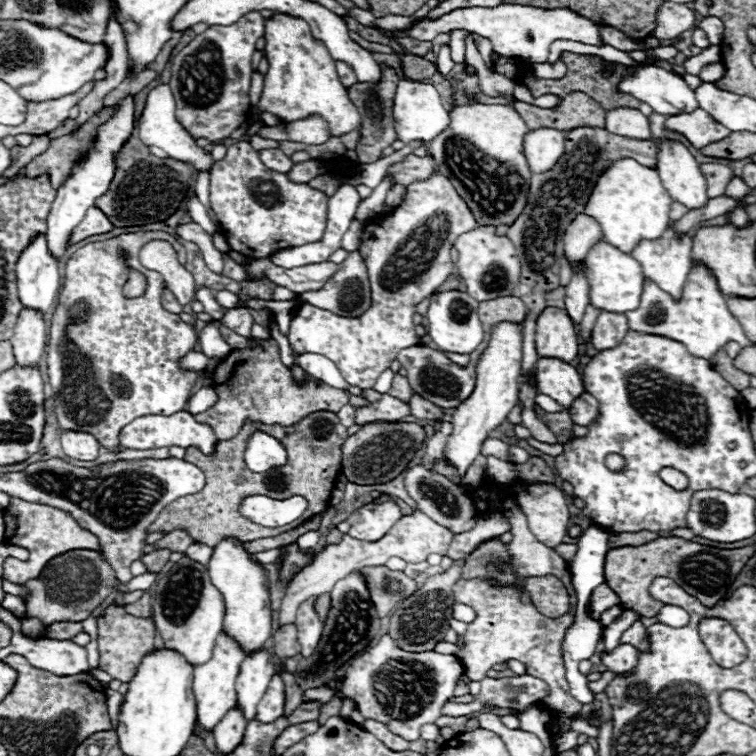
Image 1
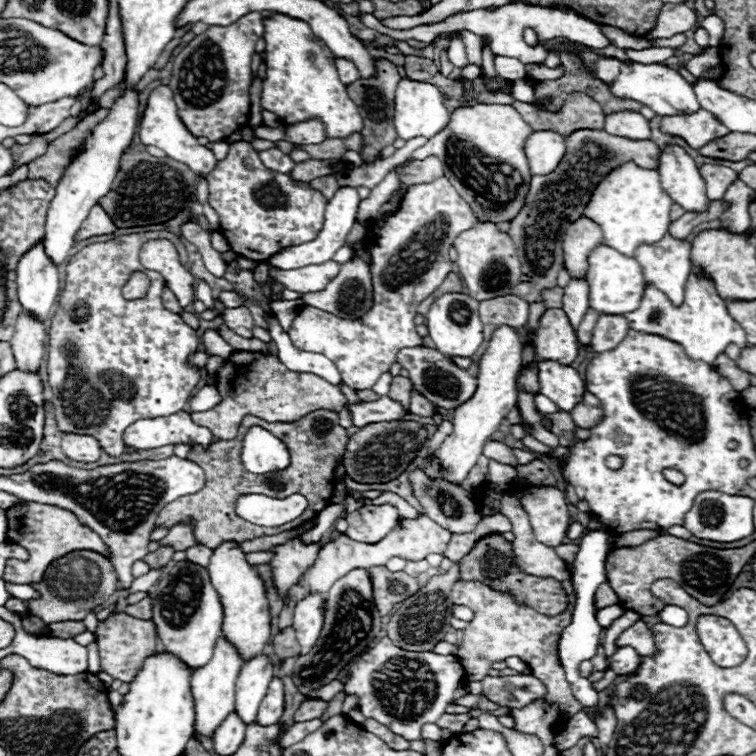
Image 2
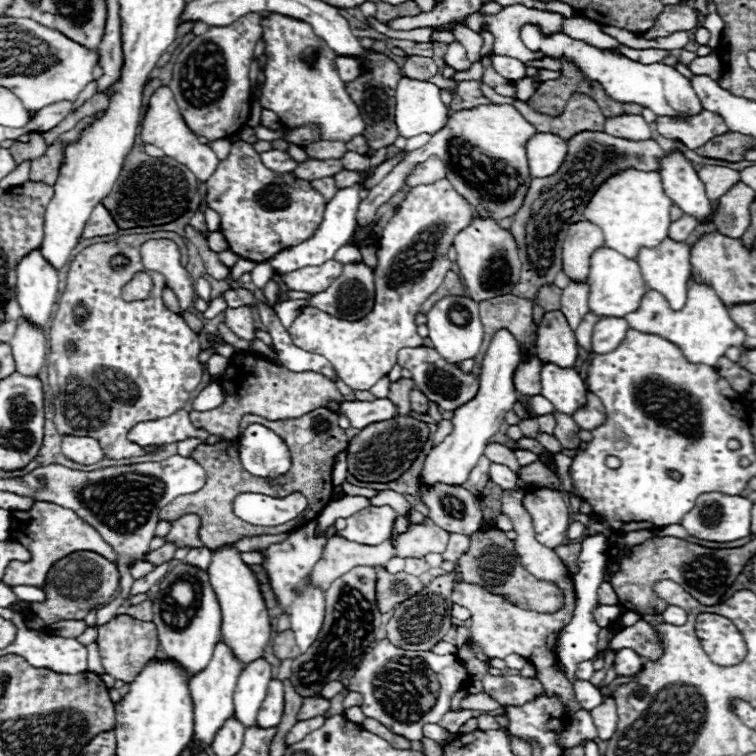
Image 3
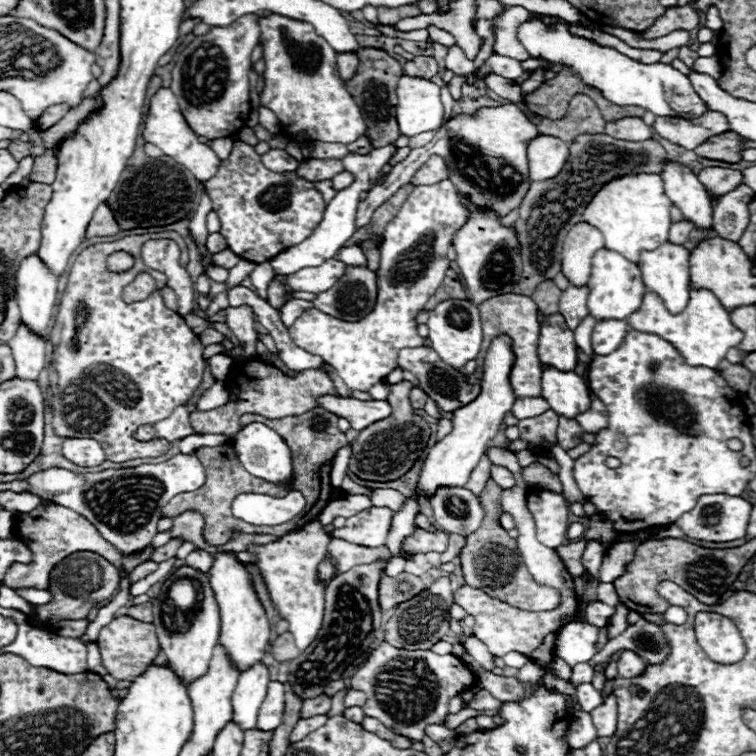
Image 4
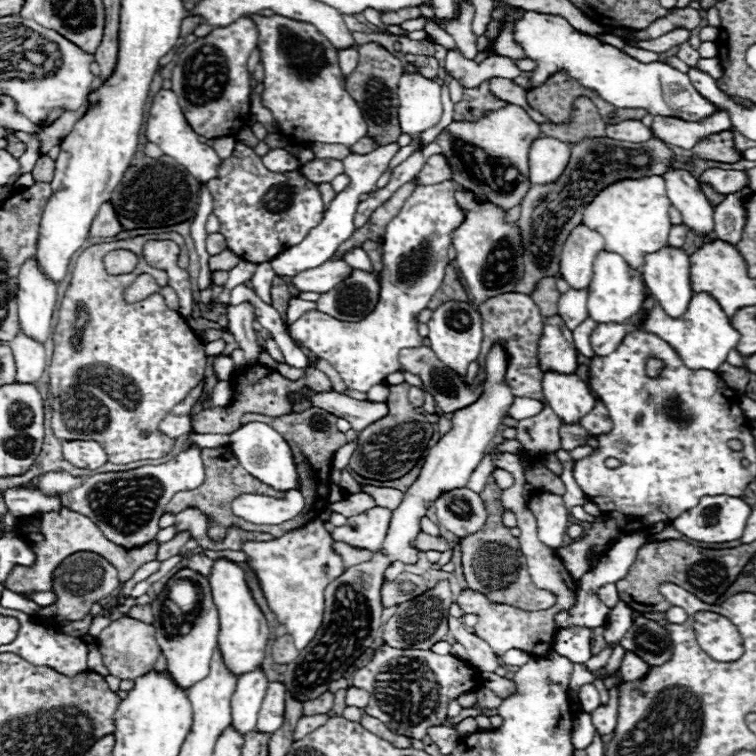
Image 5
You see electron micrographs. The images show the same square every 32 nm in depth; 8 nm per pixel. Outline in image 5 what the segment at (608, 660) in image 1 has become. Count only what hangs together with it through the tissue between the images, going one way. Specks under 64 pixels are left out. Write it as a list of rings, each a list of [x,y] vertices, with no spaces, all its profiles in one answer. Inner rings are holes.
[[[630,652],[624,654],[624,658],[620,662],[620,674],[622,674],[622,678],[626,678],[626,680],[638,680],[638,678],[646,676],[646,672],[648,672],[648,664],[642,658],[638,658],[636,654],[630,654]]]

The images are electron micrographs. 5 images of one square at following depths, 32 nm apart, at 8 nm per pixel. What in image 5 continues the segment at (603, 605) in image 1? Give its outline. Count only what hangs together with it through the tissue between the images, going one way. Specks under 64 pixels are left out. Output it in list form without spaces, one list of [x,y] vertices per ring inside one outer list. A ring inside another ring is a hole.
[[[606,584],[606,586],[602,586],[602,588],[598,590],[598,596],[600,596],[600,600],[602,600],[606,606],[610,606],[610,608],[616,606],[618,600],[620,600],[618,590],[616,590],[614,584]]]

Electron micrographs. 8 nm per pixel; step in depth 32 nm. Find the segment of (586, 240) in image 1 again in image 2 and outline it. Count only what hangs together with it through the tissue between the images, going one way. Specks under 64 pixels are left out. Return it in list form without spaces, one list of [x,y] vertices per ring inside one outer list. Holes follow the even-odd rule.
[[[578,218],[570,224],[564,238],[564,262],[572,276],[584,276],[588,270],[588,254],[602,244],[602,230],[590,218]]]

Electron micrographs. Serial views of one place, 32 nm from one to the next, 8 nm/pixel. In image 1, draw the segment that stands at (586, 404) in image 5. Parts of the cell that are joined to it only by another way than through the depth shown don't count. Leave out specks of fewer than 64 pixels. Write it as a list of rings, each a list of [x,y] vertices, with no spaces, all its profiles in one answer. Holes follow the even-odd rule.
[[[538,358],[534,376],[538,392],[554,398],[564,408],[570,408],[570,402],[574,402],[574,398],[584,392],[582,376],[578,370],[558,358]]]

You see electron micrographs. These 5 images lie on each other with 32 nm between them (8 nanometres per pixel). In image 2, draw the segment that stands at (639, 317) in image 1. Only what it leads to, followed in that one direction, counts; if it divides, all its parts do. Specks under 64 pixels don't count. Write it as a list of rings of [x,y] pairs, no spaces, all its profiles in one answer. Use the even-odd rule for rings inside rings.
[[[692,270],[690,278],[686,282],[686,288],[684,288],[684,302],[680,306],[674,306],[670,302],[670,298],[664,292],[660,292],[656,286],[646,284],[638,310],[626,314],[626,320],[632,330],[670,338],[670,340],[678,342],[680,346],[684,346],[684,350],[686,350],[686,354],[690,354],[690,358],[704,360],[708,364],[712,364],[716,360],[716,356],[720,352],[724,352],[724,348],[732,342],[738,344],[740,348],[748,346],[742,326],[728,314],[726,302],[718,296],[714,282],[710,278],[706,278],[700,270]]]

